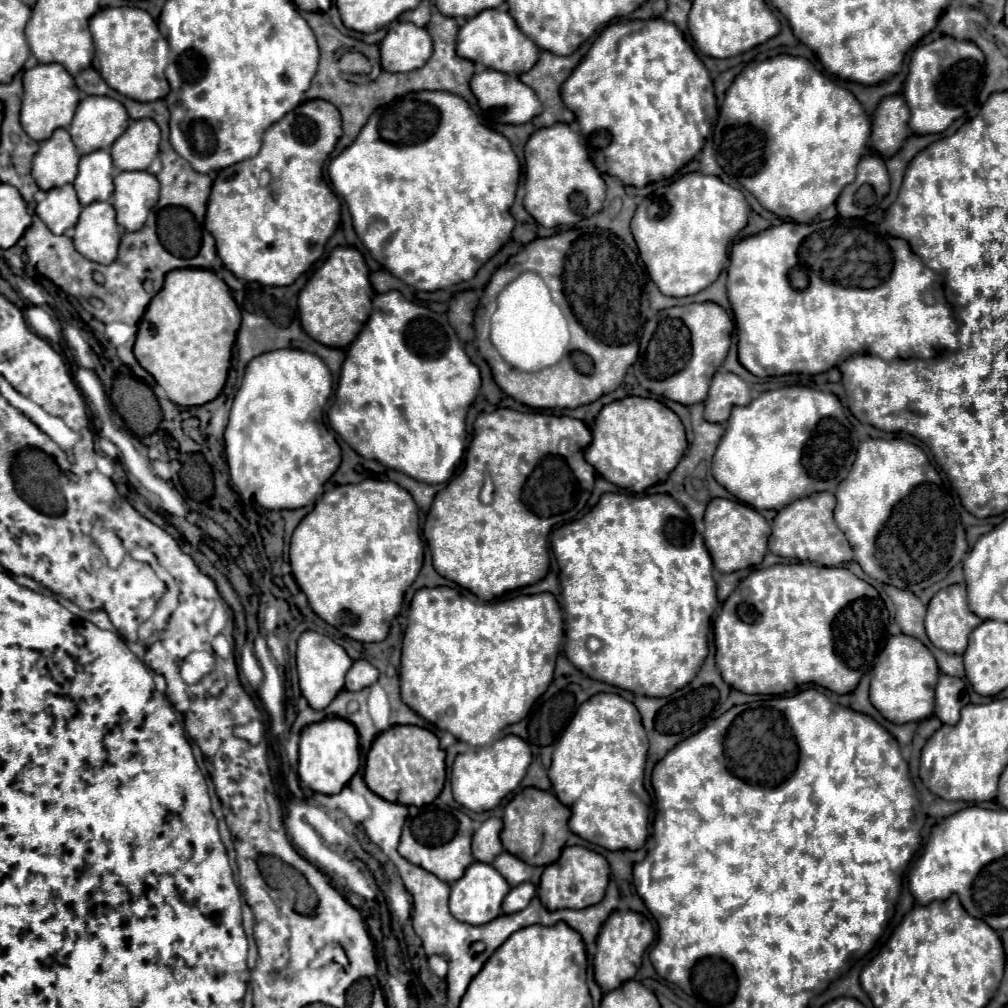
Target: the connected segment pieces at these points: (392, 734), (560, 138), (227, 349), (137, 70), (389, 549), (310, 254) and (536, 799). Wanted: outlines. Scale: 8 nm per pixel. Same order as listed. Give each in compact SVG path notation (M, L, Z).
M393 726L385 730L375 738L367 754L365 782L383 800L405 806L431 804L445 784L445 752L439 746L439 738L417 726Z
M553 124L531 134L525 144L525 210L545 228L577 224L601 212L605 200L605 180L591 162L581 136L567 124Z
M171 270L161 292L153 296L139 322L133 352L171 402L179 406L201 406L215 400L225 386L239 324L241 314L227 284L211 270Z
M103 8L89 20L95 56L92 66L103 80L119 94L137 102L163 100L169 92L169 84L163 76L165 64L157 64L157 42L161 38L155 20L141 8Z
M367 478L359 484L335 486L321 496L315 508L295 528L289 546L293 578L319 618L335 628L353 628L339 632L357 642L381 642L387 638L391 620L401 610L403 594L423 566L418 512L411 494L389 480Z
M307 100L267 128L259 156L217 174L207 202L205 228L213 234L225 268L239 280L289 286L323 256L341 212L337 196L323 178L323 164L339 136L339 110L327 100Z
M523 788L503 810L503 846L507 852L531 866L553 864L567 842L569 816L569 808L559 804L555 794L537 788Z

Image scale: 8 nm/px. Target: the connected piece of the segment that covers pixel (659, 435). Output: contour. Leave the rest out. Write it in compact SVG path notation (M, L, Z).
M627 396L603 406L595 418L587 462L599 472L599 476L615 486L629 492L643 492L645 488L667 480L671 470L679 464L685 448L685 428L673 410L653 398Z

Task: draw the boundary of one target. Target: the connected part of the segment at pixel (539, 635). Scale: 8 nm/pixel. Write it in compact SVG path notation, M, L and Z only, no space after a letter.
M439 586L415 592L401 654L401 698L419 716L471 746L491 744L509 724L521 722L549 688L557 650L564 641L563 612L553 594L479 602L459 590Z

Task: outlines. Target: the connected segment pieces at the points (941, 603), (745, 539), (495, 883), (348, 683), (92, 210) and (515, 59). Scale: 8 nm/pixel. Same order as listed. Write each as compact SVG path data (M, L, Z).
M953 584L953 586L939 590L927 606L927 616L925 616L927 636L937 648L941 648L947 654L963 654L967 648L967 638L969 638L971 630L975 630L981 622L983 620L979 616L975 616L967 606L965 584Z
M713 498L705 510L705 546L711 552L713 566L719 572L735 572L749 566L761 564L767 554L767 538L771 534L771 526L767 520L751 506L739 500Z
M473 862L463 874L463 878L451 884L449 910L459 922L473 924L473 926L487 924L501 914L501 902L503 902L503 896L507 896L507 892L509 892L509 884L503 880L503 876L499 876L499 872L495 872L491 864Z
M357 660L353 662L351 670L347 672L347 678L345 678L345 690L351 690L351 692L357 692L357 690L363 690L367 686L373 686L379 678L379 670L375 666L371 666L367 660Z
M95 202L83 208L73 232L77 252L85 258L111 264L117 256L121 232L115 222L115 208L109 202Z
M483 10L461 26L457 36L457 54L497 72L523 74L535 66L539 58L539 48L517 28L511 14L499 10Z

